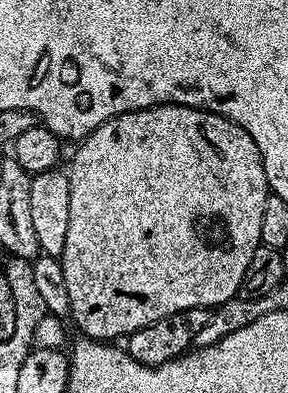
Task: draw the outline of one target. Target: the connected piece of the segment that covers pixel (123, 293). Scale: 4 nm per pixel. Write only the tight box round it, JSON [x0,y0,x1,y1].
[61,105,269,342]

